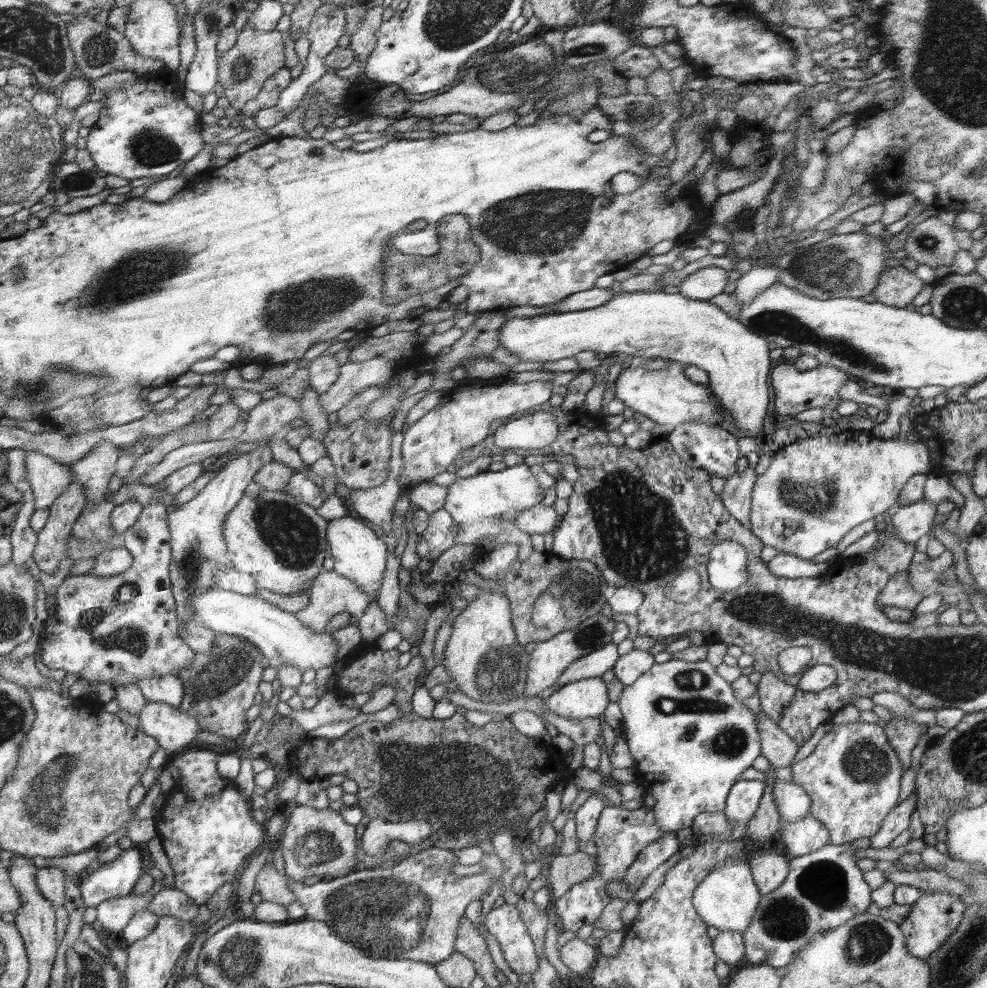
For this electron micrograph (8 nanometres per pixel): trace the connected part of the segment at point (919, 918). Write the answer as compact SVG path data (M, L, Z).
M921 892L921 898L911 905L910 912L899 927L907 937L907 951L921 959L933 958L949 936L958 928L969 907L957 894L947 892Z

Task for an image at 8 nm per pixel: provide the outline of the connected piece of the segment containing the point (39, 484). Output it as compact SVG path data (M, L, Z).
M26 450L25 467L34 494L33 509L48 509L73 481L67 465L38 451Z

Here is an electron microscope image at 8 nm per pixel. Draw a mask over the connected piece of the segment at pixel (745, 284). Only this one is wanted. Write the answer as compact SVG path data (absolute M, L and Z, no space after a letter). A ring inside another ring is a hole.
M751 265L750 270L736 280L736 290L734 296L740 306L750 304L760 293L765 292L770 286L778 283L780 280L780 268L770 266L770 268L761 268Z

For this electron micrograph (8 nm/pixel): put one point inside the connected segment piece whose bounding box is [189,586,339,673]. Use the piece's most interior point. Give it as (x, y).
(282, 638)

